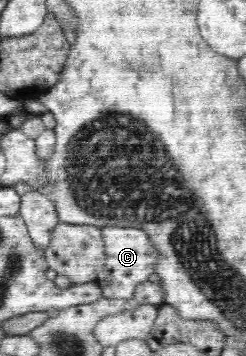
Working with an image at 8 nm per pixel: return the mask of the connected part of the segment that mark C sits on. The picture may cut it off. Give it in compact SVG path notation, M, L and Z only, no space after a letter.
M115 224L103 227L101 235L103 236L106 259L104 270L98 273L96 282L100 285L103 296L109 299L128 300L134 298L135 288L141 282L148 281L148 276L155 272L155 264L160 258L158 251L150 242L144 228Z

